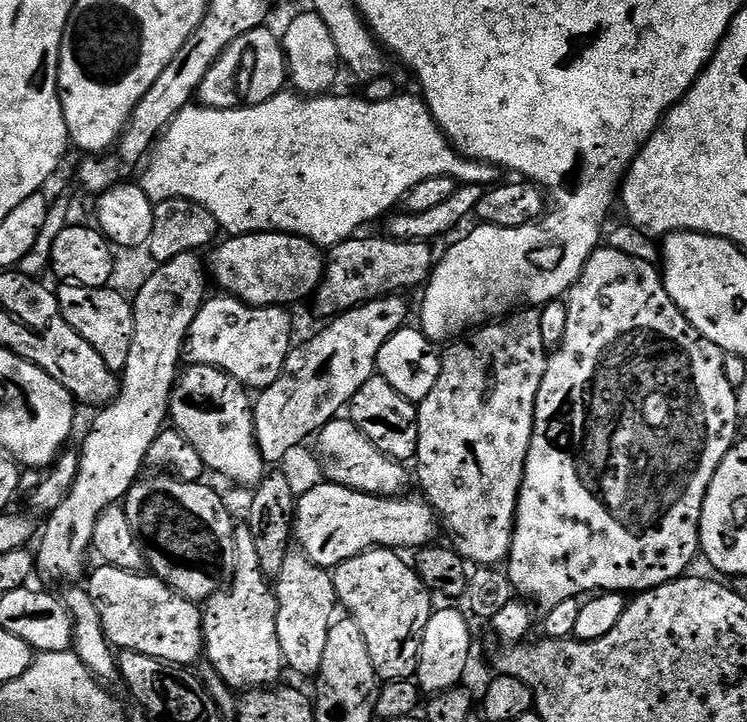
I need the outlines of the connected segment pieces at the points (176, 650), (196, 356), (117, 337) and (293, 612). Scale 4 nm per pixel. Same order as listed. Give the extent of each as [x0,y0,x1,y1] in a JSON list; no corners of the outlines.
[[86,564,204,666],[183,294,294,390],[55,283,134,373],[274,550,338,677]]

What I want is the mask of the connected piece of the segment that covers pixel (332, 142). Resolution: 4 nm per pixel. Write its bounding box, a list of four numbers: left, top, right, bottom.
[138,90,502,250]

